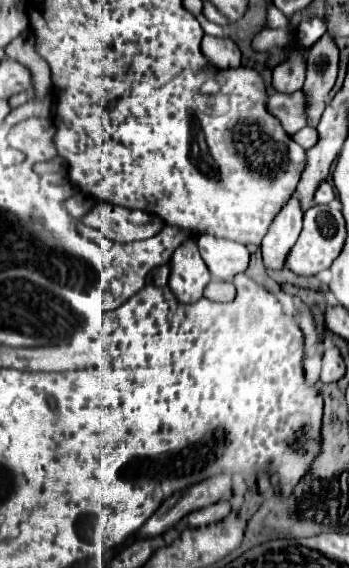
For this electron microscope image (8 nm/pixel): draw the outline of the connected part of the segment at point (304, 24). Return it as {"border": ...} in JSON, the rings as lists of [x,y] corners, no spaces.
{"border":[[[303,19],[297,27],[297,41],[307,51],[321,39],[321,35],[325,35],[325,31],[325,19]]]}

